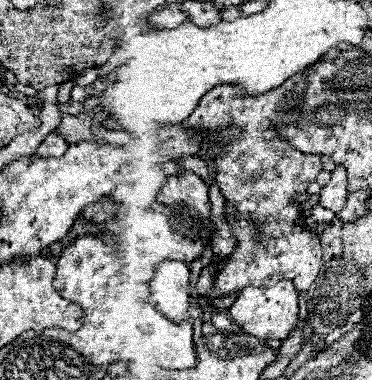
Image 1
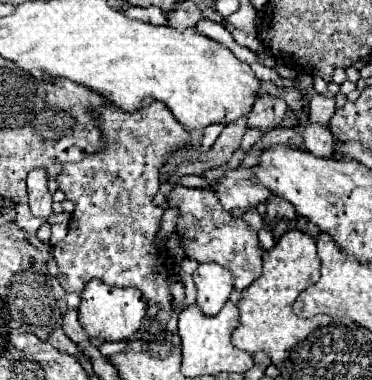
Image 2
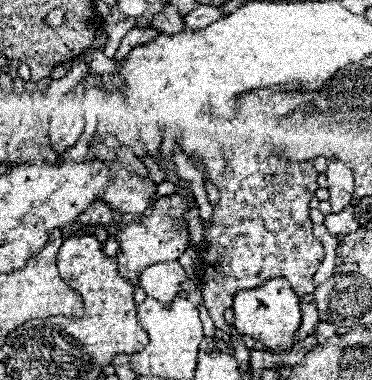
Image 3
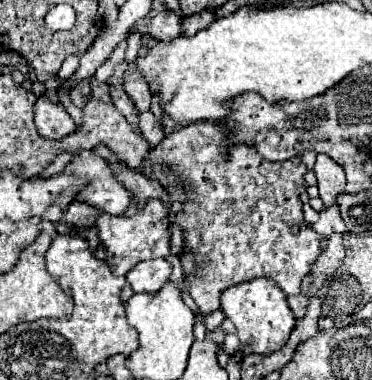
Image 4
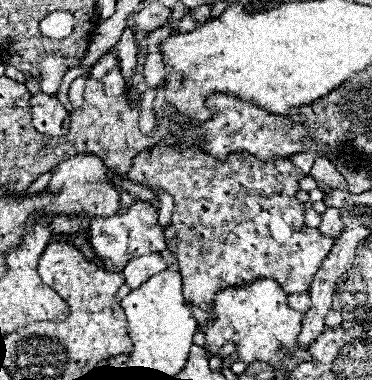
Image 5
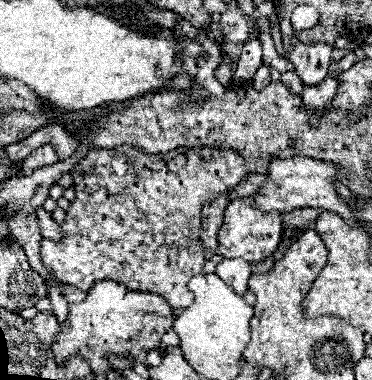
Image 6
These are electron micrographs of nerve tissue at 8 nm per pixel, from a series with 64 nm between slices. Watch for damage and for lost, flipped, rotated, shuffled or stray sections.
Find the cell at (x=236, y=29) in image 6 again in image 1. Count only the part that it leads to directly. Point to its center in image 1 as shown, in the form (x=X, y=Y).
(x=203, y=14)

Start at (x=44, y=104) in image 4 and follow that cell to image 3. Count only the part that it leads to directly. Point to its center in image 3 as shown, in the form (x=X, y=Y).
(x=65, y=130)

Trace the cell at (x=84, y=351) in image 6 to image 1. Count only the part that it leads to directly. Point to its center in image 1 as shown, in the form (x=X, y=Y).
(x=271, y=313)

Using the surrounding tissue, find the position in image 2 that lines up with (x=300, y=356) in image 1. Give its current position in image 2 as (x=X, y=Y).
(x=77, y=360)

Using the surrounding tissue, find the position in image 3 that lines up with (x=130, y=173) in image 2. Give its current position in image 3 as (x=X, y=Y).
(x=249, y=174)

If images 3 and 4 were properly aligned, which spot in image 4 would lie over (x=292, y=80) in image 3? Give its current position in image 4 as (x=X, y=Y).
(x=300, y=81)

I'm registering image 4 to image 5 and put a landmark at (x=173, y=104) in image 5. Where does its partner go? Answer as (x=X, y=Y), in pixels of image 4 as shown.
(x=176, y=106)

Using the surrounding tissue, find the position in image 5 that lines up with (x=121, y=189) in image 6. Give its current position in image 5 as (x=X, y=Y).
(x=249, y=187)

